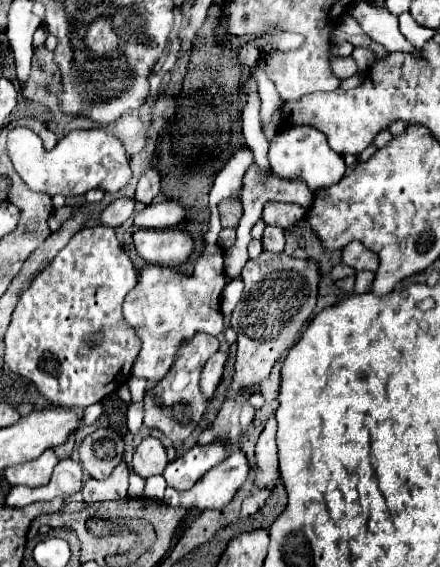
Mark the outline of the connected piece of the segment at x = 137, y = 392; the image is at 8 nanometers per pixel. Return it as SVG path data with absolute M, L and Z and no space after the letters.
M129 378L127 384L129 384L129 390L131 390L131 404L141 402L141 398L143 398L143 394L145 394L147 382L141 380L141 378Z

